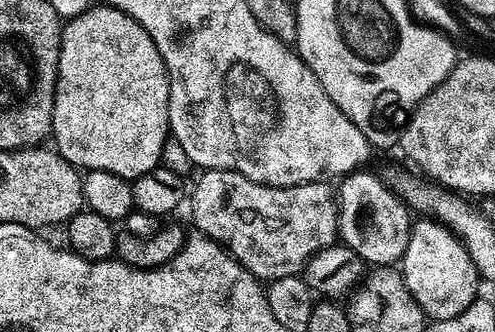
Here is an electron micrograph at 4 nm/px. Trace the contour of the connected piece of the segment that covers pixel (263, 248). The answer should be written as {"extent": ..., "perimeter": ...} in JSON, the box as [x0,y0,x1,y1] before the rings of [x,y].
{"extent":[188,168,339,282],"perimeter":[[[208,168],[201,175],[194,188],[192,184],[188,192],[188,208],[190,204],[193,227],[209,240],[222,245],[240,262],[240,266],[248,269],[260,282],[299,275],[317,252],[332,246],[339,239],[338,202],[335,189],[329,188],[329,183],[317,180],[311,184],[273,188],[252,182],[244,178],[244,174],[232,170]]]}

